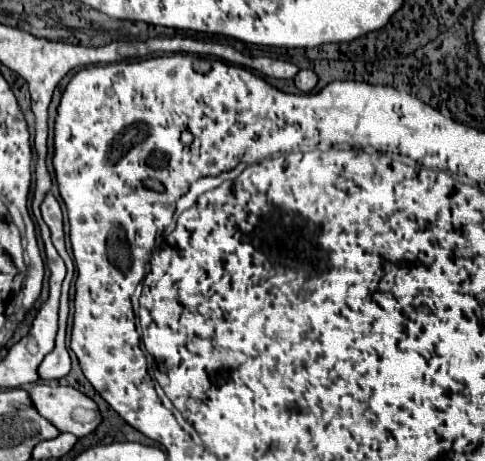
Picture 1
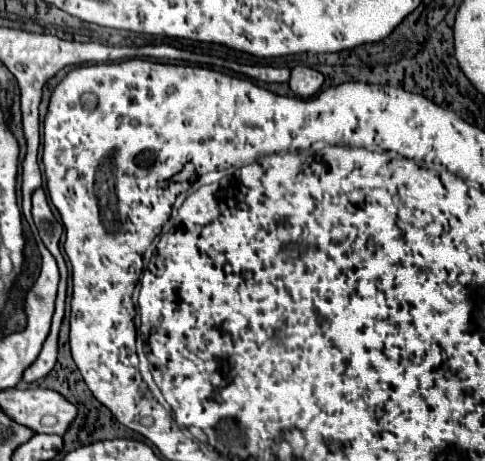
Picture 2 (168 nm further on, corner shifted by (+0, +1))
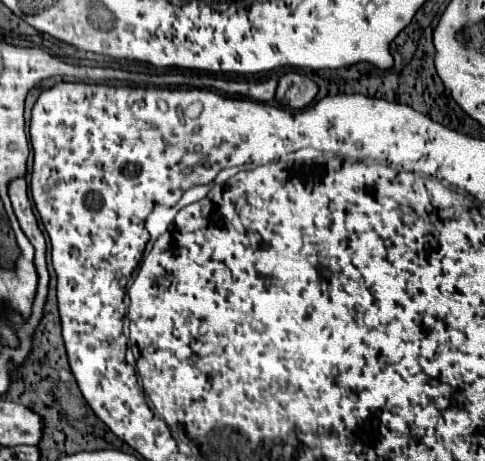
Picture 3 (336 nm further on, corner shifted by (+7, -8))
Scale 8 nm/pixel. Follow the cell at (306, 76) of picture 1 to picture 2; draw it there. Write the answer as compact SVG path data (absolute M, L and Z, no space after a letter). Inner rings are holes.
M296 66L296 68L292 68L288 84L296 96L310 98L320 90L322 82L324 82L324 76L318 70L312 70L308 66Z

